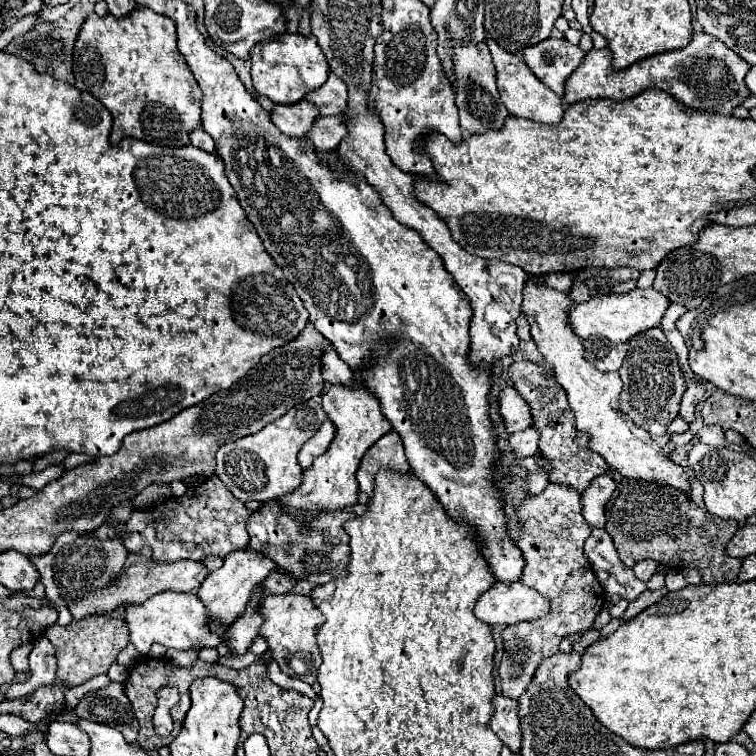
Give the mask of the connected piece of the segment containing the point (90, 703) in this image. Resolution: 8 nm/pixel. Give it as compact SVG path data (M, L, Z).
M113 681L107 687L89 691L75 707L75 715L89 721L111 725L113 729L121 731L129 743L137 741L139 723L133 723L133 709L123 693L123 683Z

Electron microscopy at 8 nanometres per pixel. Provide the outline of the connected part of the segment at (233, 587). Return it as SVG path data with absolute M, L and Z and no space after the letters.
M243 549L243 551L233 551L225 557L225 563L221 569L211 571L205 581L201 583L197 597L203 601L203 605L209 609L213 621L221 621L221 625L231 625L243 611L249 601L249 595L257 585L269 575L269 571L275 567L275 563L269 557L263 557L255 551Z

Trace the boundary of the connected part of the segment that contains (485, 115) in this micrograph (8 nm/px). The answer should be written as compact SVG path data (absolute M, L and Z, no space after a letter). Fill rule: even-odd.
M461 43L453 45L453 71L455 71L455 97L457 97L457 107L459 107L459 119L461 127L467 133L483 133L487 129L499 129L503 127L505 117L509 111L499 99L497 85L495 85L495 67L491 63L491 53L485 45L481 43Z

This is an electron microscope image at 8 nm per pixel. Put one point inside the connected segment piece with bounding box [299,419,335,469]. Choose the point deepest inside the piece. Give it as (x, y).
(319, 443)

